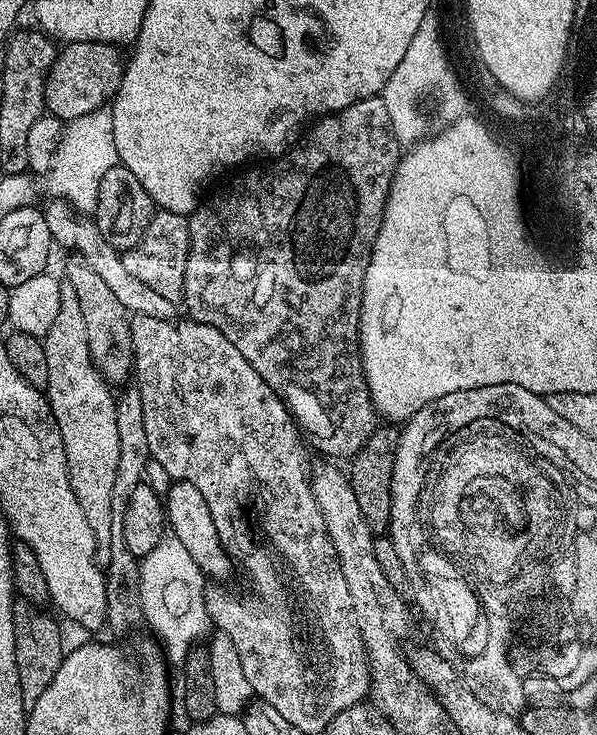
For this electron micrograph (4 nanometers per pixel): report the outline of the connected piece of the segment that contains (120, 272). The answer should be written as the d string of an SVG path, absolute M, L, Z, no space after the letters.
M51 199L47 207L43 207L43 214L50 229L53 241L57 245L74 248L82 256L83 265L88 267L104 279L105 285L117 296L124 309L130 314L172 320L175 317L177 305L175 301L157 294L153 287L141 282L134 275L127 273L123 255L117 248L111 246L98 228L92 216L82 215L76 208L70 207L64 200Z

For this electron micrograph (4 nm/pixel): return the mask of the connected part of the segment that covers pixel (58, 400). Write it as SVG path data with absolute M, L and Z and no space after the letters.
M64 282L60 288L61 309L55 315L49 332L43 336L46 370L50 370L46 395L56 419L56 428L62 434L62 446L66 450L66 466L74 498L78 498L78 506L82 506L82 514L86 514L90 530L94 530L96 543L100 545L96 550L96 560L104 566L110 558L110 498L114 495L114 470L118 470L116 396L90 358L86 322L82 318L78 294L74 294L74 286L71 282Z

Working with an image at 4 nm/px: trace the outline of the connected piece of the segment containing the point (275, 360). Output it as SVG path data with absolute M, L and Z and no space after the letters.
M383 95L371 96L346 106L346 110L319 117L287 151L277 155L271 162L244 170L249 172L244 172L241 176L234 177L229 184L222 185L209 200L207 197L200 207L188 216L190 254L186 258L183 307L188 307L188 312L192 315L189 317L195 323L207 324L209 328L219 332L223 339L234 342L238 354L242 354L242 358L246 358L246 362L250 362L250 366L258 370L262 382L266 382L266 386L270 386L270 390L278 394L278 398L292 413L301 433L307 439L309 436L313 446L324 456L356 456L358 450L366 446L366 438L370 438L370 434L374 434L378 426L378 413L368 389L368 378L364 374L364 363L360 357L360 307L366 266L370 262L378 230L382 226L384 207L388 201L388 187L392 184L401 155L402 148L396 135L392 133L390 110L386 110Z

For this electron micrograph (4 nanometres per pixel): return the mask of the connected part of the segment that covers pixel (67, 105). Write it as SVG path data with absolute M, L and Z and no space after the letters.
M68 42L57 51L44 87L44 107L47 115L67 122L105 107L115 97L120 79L124 77L125 57L114 44L102 42Z

